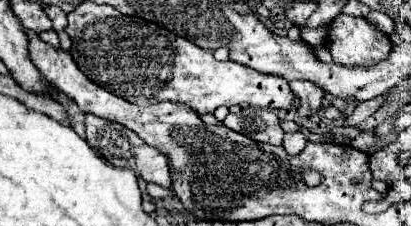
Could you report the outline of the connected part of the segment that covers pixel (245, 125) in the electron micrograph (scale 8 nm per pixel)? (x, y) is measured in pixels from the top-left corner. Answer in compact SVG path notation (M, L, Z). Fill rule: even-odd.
M242 108L240 112L230 112L224 120L224 126L268 144L282 144L284 136L280 120L270 108Z

